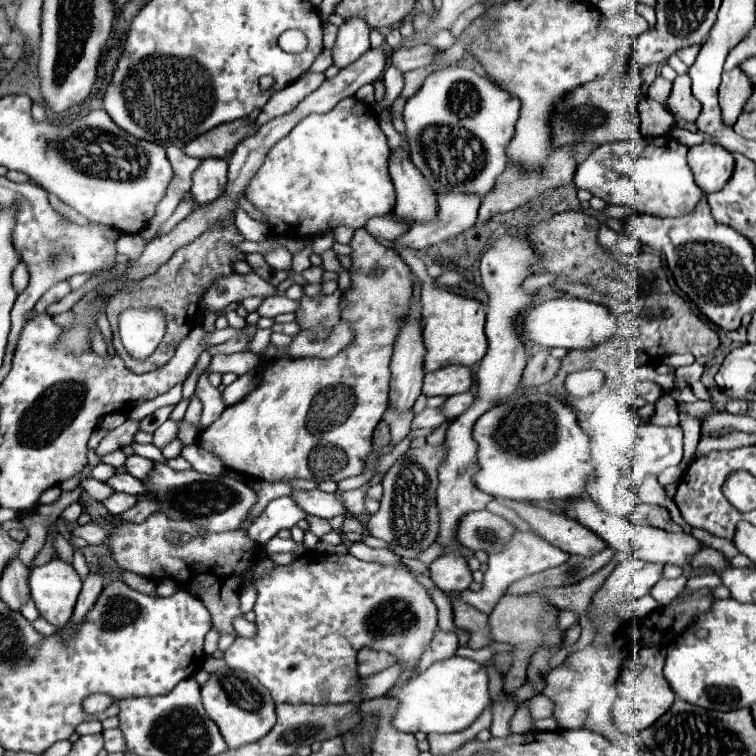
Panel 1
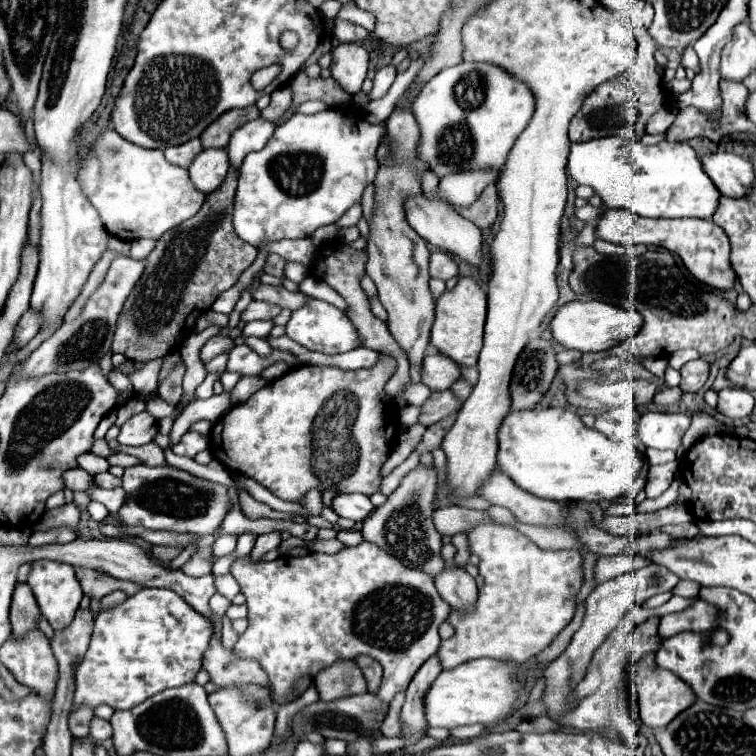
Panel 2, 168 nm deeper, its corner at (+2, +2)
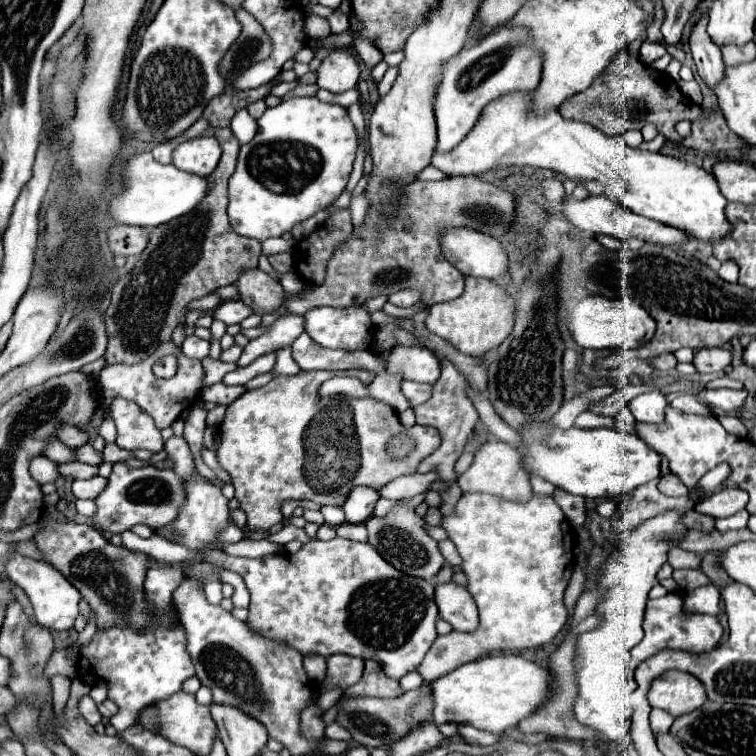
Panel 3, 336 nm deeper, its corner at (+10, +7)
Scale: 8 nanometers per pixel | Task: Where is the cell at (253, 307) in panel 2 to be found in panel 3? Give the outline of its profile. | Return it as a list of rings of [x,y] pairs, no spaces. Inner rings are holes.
[[[222,301],[222,303],[214,309],[214,313],[212,313],[212,317],[218,319],[218,321],[222,321],[224,325],[240,323],[240,321],[246,319],[248,315],[252,315],[250,307],[244,307],[244,303],[240,303],[240,301]]]

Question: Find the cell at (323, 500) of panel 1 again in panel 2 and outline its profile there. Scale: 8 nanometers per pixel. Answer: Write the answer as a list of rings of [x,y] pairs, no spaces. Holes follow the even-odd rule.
[[[336,494],[330,508],[342,518],[362,522],[372,512],[374,506],[370,504],[368,496],[364,494]]]

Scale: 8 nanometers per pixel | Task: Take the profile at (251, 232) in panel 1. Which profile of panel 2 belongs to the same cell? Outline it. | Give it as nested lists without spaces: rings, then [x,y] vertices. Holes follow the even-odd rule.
[[[256,118],[252,122],[246,122],[242,128],[238,128],[228,144],[228,156],[230,156],[230,166],[240,168],[240,164],[244,162],[246,154],[252,150],[260,150],[266,140],[274,134],[276,124]]]

